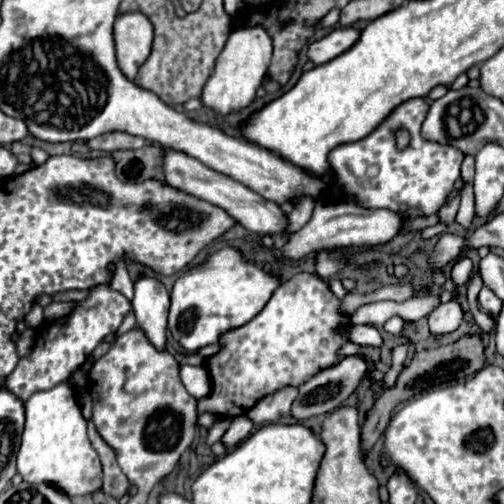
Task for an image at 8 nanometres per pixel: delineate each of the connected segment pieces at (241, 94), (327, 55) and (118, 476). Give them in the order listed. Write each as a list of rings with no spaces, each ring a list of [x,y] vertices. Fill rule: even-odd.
[[[261,26],[235,28],[229,34],[227,44],[223,46],[223,52],[215,60],[213,74],[209,76],[209,80],[203,86],[203,92],[199,94],[201,104],[215,110],[221,116],[247,108],[255,100],[257,88],[261,86],[261,82],[267,74],[267,68],[271,62],[271,50],[273,50],[271,38]]]
[[[349,26],[349,28],[335,28],[331,34],[327,34],[325,38],[313,42],[309,46],[309,58],[315,64],[325,64],[329,60],[333,60],[335,56],[347,52],[355,40],[359,40],[361,30]]]
[[[89,422],[89,440],[91,440],[91,446],[97,450],[97,454],[101,458],[101,464],[103,464],[103,492],[113,496],[115,500],[123,498],[129,492],[131,484],[129,484],[127,476],[121,472],[121,468],[117,464],[117,458],[115,458],[115,452],[97,434],[93,422]]]

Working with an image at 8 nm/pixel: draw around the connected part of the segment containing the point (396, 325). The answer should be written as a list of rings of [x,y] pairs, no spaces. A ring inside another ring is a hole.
[[[395,316],[395,318],[387,320],[383,328],[385,328],[385,332],[389,332],[389,334],[403,334],[403,332],[405,332],[405,328],[407,328],[409,324],[411,324],[411,322],[407,322],[407,320],[403,320],[403,318]]]

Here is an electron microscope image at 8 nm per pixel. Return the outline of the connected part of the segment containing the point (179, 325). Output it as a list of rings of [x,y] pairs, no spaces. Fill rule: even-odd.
[[[229,246],[221,248],[207,260],[207,264],[191,268],[177,278],[171,292],[169,332],[187,354],[195,354],[203,346],[217,344],[223,332],[239,328],[255,318],[277,286],[279,278],[269,276],[263,268],[247,262],[241,252]]]

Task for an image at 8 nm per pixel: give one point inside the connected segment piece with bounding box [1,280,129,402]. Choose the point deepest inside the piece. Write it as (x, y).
(57, 353)

